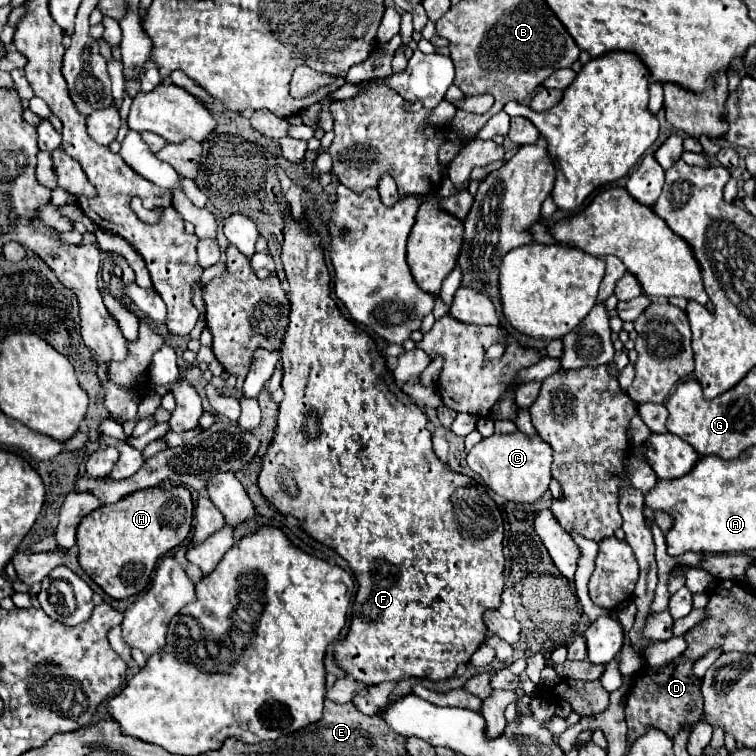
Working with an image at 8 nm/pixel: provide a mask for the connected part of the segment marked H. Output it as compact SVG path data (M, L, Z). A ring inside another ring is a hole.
M158 486L148 488L148 490L144 488L144 490L136 490L128 494L124 500L118 500L112 506L96 508L80 522L78 532L76 532L76 544L80 550L80 556L78 556L80 566L110 598L124 600L124 598L144 592L150 582L156 562L188 538L190 528L192 528L192 508L194 508L192 496L186 486L174 486L170 490L164 490Z

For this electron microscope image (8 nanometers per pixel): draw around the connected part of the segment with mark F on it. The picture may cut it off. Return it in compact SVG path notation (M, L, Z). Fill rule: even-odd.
M286 214L284 218L284 244L282 244L281 261L286 274L286 280L290 284L290 324L288 324L288 336L284 336L284 348L282 348L282 364L284 364L284 378L282 378L282 390L284 400L280 402L280 414L278 414L278 426L276 434L264 454L262 472L258 476L260 492L266 496L268 502L272 502L282 514L292 514L300 520L300 526L306 534L316 538L318 542L334 548L354 570L354 576L358 580L358 592L356 600L352 604L352 624L342 640L340 646L334 648L334 660L336 664L354 680L366 686L374 686L380 682L392 682L402 678L428 678L428 680L446 680L450 678L458 664L468 662L470 656L478 650L478 646L486 638L486 624L482 620L484 610L498 608L500 606L500 594L504 588L504 556L502 556L502 538L504 538L504 526L502 516L496 506L496 502L488 496L486 488L476 484L470 476L452 472L446 468L446 464L434 454L432 450L432 432L428 430L428 418L426 414L410 400L410 396L392 380L392 372L386 368L382 354L378 352L372 336L366 330L356 330L356 326L342 316L336 302L330 296L330 274L328 266L324 262L324 246L318 232L312 228L304 228L304 224L294 218L292 214Z

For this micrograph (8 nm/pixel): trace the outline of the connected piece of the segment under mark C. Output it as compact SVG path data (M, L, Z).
M492 434L468 452L468 466L482 476L482 480L502 498L518 504L532 504L544 496L552 480L552 448L540 436Z

